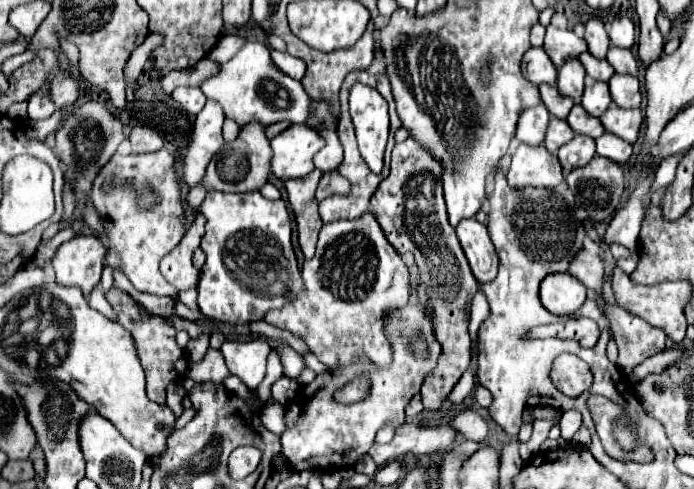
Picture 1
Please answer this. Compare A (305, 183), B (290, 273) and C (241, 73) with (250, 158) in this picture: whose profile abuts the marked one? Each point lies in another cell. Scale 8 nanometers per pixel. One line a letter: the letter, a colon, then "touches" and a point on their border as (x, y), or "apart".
A: apart
B: touches (225, 191)
C: touches (253, 122)

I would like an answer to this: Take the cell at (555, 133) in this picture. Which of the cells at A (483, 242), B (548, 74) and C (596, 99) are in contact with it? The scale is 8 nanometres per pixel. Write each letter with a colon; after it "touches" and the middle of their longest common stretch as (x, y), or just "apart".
A: apart
B: apart
C: apart

